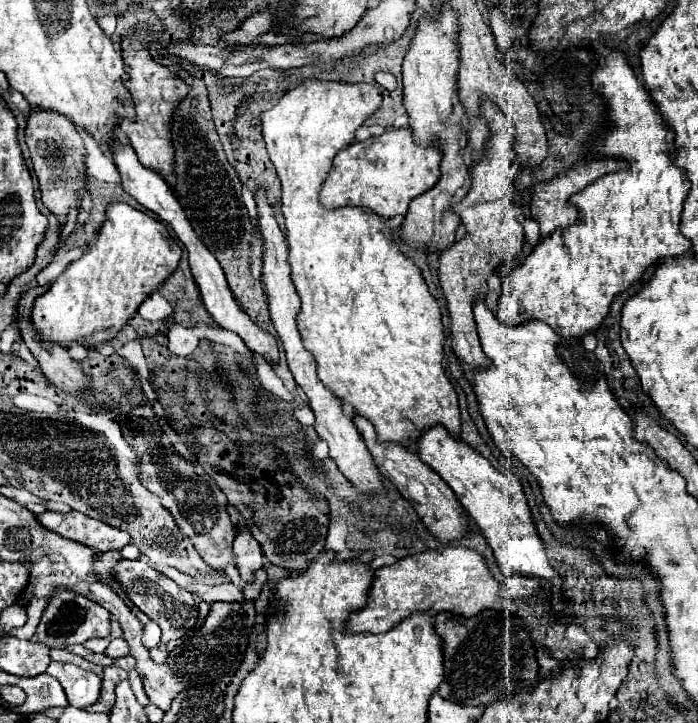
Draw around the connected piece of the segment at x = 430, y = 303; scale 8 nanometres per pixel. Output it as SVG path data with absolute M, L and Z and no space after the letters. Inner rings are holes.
M305 81L301 87L287 91L273 109L261 113L269 159L283 185L281 209L287 229L291 279L301 297L297 325L305 349L317 359L321 383L333 391L341 405L349 405L355 415L365 417L375 427L377 441L415 443L421 431L433 425L443 425L451 437L459 439L457 393L441 367L445 343L441 309L429 293L421 271L399 251L391 231L385 227L385 219L375 211L365 207L339 207L329 211L319 203L321 181L325 181L333 157L351 145L355 131L379 105L381 91L377 85Z

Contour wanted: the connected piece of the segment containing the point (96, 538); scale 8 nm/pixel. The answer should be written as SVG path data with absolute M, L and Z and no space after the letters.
M72 510L69 513L45 511L36 516L45 528L91 547L95 553L123 549L129 543L129 533L109 527L97 519Z

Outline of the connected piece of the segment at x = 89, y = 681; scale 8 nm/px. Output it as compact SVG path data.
M51 661L47 667L49 675L59 679L61 687L67 693L69 705L73 707L89 707L99 699L101 693L101 677L93 671L85 671L77 665L63 665Z

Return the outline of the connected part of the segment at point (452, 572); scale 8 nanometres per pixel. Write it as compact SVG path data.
M441 547L399 559L393 565L375 569L373 583L367 595L365 609L349 615L347 629L351 633L385 633L393 629L401 619L417 611L453 611L453 615L469 617L483 609L501 609L501 597L497 597L497 579L489 573L485 559L465 547Z

